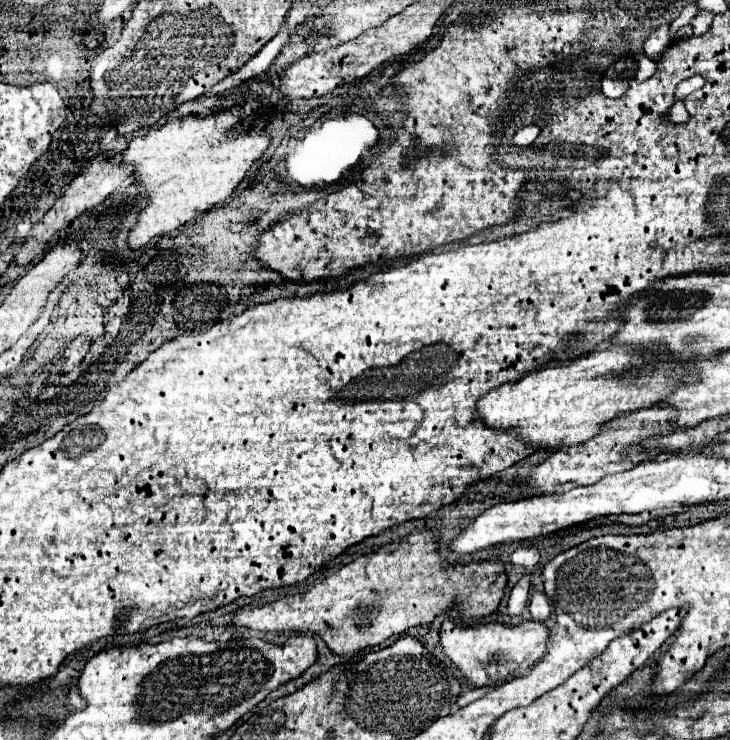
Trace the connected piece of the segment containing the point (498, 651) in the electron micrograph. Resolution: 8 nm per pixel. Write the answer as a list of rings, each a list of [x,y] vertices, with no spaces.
[[[446,619],[440,629],[440,645],[442,645],[444,655],[452,661],[454,667],[460,669],[460,673],[472,687],[498,687],[500,683],[514,679],[516,673],[520,677],[526,675],[528,669],[544,655],[546,641],[548,641],[548,629],[544,627],[544,623],[538,623],[538,621],[524,621],[516,627],[510,627],[510,625],[500,625],[500,623],[488,623],[488,625],[456,623],[454,625],[454,621]]]

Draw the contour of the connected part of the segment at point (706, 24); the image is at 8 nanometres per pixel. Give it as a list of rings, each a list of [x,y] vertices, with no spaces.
[[[704,11],[699,12],[691,20],[691,24],[694,24],[694,37],[700,37],[700,35],[704,35],[704,33],[710,29],[710,25],[712,25],[712,19],[714,19],[714,15],[712,15],[712,13],[704,13]]]

